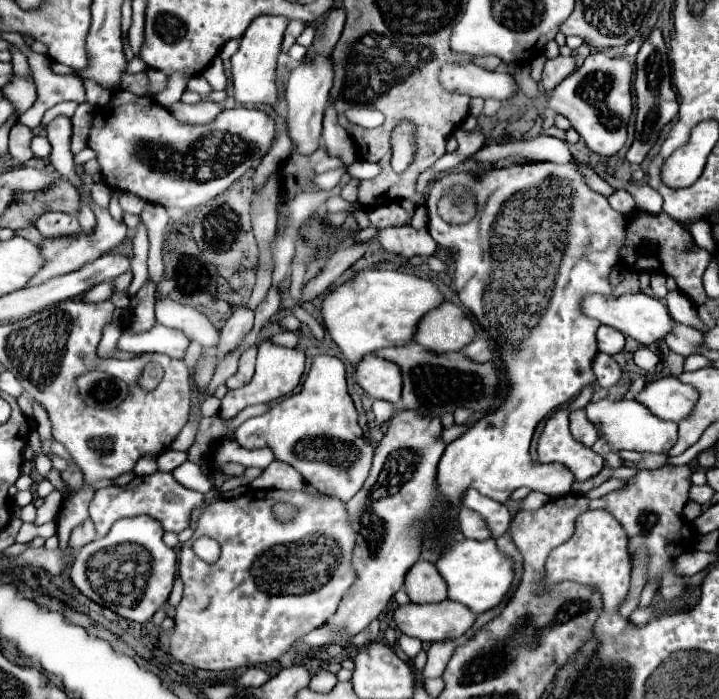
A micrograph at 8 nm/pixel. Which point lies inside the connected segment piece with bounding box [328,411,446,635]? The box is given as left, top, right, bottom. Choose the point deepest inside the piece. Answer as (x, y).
(400, 491)

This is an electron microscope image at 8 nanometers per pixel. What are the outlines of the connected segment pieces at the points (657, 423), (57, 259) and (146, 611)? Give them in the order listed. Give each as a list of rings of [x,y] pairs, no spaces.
[[[596,401],[586,405],[588,419],[608,439],[614,449],[630,449],[638,453],[668,453],[676,443],[676,423],[658,419],[640,401]]]
[[[94,205],[94,215],[98,215],[98,223],[96,223],[96,229],[92,231],[92,235],[84,235],[82,237],[76,237],[76,239],[70,239],[70,237],[60,237],[60,239],[46,239],[40,247],[42,247],[42,253],[44,253],[44,269],[28,283],[30,285],[40,285],[42,281],[48,281],[56,275],[64,275],[64,273],[72,273],[72,271],[78,271],[80,267],[84,267],[86,263],[98,259],[100,255],[104,255],[106,251],[114,249],[116,245],[120,245],[124,239],[126,239],[126,231],[128,227],[122,223],[122,221],[116,221],[108,209],[100,209],[98,205]]]
[[[148,515],[118,519],[110,533],[78,551],[72,567],[72,583],[92,601],[124,619],[146,623],[170,597],[176,577],[176,551],[162,541],[164,529]]]

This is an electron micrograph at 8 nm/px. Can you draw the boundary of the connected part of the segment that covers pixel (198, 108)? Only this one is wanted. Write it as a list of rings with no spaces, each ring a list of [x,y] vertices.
[[[178,101],[170,107],[170,111],[180,123],[206,125],[206,123],[212,123],[216,119],[216,115],[222,111],[222,107],[218,103],[212,103],[212,101],[200,101],[196,105],[186,105],[186,103]]]

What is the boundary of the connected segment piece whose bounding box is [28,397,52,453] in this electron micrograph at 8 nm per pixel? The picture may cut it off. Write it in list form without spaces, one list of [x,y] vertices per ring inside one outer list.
[[[28,397],[28,399],[32,401],[32,407],[34,407],[34,417],[36,417],[36,421],[38,421],[38,433],[40,433],[40,439],[42,439],[42,443],[44,443],[44,449],[50,453],[50,437],[52,437],[52,433],[50,433],[48,413],[46,413],[46,409],[44,409],[38,401],[34,401],[32,397]]]

